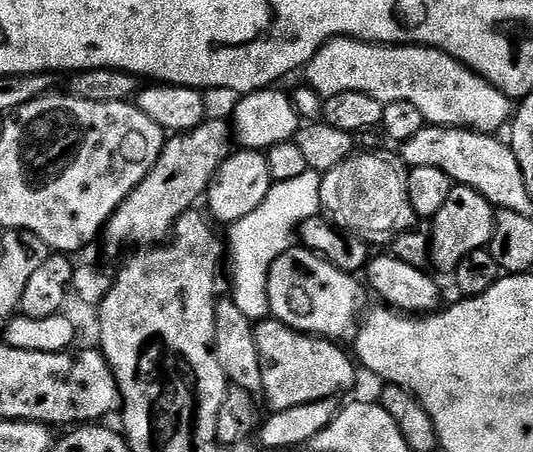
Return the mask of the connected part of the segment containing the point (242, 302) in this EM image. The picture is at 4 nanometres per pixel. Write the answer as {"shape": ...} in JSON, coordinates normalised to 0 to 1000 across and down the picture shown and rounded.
{"shape":[[[570,381],[561,394],[540,403],[516,403],[507,412],[501,438],[463,482],[448,482],[428,498],[426,575],[430,602],[437,608],[433,662],[463,704],[488,712],[507,697],[505,688],[505,586],[538,555],[535,531],[552,529],[568,491],[602,469],[600,381]]]}

